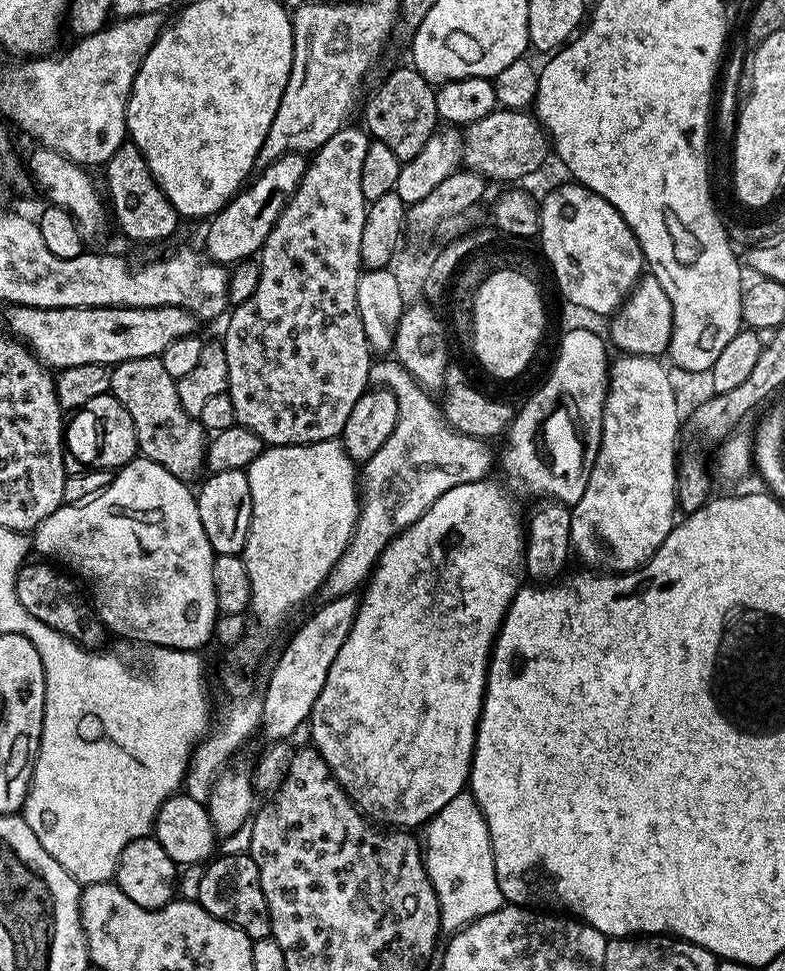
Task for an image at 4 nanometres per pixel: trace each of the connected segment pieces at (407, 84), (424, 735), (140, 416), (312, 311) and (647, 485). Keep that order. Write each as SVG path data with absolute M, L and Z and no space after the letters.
M396 68L369 98L364 108L364 120L372 140L390 146L390 150L394 150L402 162L413 160L422 146L426 146L426 142L430 142L430 138L438 131L436 88L429 84L417 68Z
M485 478L478 482L470 482L462 486L454 486L454 490L446 490L446 494L442 494L442 498L438 498L438 502L434 502L426 510L426 514L422 514L422 518L418 518L418 522L414 522L406 530L402 530L393 540L388 543L386 550L380 555L372 575L368 577L362 588L360 596L360 605L358 606L358 614L354 618L354 626L350 626L350 634L346 638L346 642L342 642L342 650L338 650L338 658L334 658L334 662L330 666L330 674L326 674L326 686L322 686L322 694L318 694L318 702L314 702L314 710L310 717L310 729L312 728L311 747L316 749L318 755L324 759L326 766L330 766L330 770L334 774L334 778L342 786L342 790L350 797L352 803L368 817L369 820L380 826L391 826L396 830L416 830L421 826L427 825L434 814L438 814L438 810L442 810L442 806L446 806L446 802L450 802L455 796L461 795L465 791L468 783L468 775L470 774L470 766L472 765L472 755L474 754L474 746L476 745L476 731L478 730L478 722L482 714L482 706L484 705L484 691L486 690L486 682L488 681L488 662L492 658L492 646L496 642L496 636L500 632L500 627L504 621L504 615L508 613L508 607L512 599L516 597L516 593L520 591L526 580L526 569L524 566L524 546L526 543L526 524L520 520L520 508L516 504L512 504L512 500L508 497L508 492L493 478Z
M160 357L134 358L111 369L112 395L130 410L130 418L134 418L134 430L138 434L139 455L146 460L153 460L162 465L170 474L180 480L192 482L192 479L206 468L209 437L204 436L204 428L197 417L186 414L182 410L182 402L178 402L176 379L166 374L166 366L162 366Z
M352 127L330 134L321 148L311 153L298 190L258 253L258 290L246 302L235 305L227 317L228 329L222 337L228 371L226 396L232 399L235 423L258 434L268 446L337 439L343 433L346 418L350 418L350 410L354 410L354 402L370 387L368 375L374 352L368 345L355 300L362 273L362 226L366 226L369 205L358 185L370 136L363 127Z
M620 354L611 361L608 373L608 397L604 403L604 417L602 418L602 442L596 455L594 466L590 470L590 482L586 482L586 494L582 494L579 502L571 505L572 521L570 530L572 539L570 548L573 553L580 555L581 565L595 570L601 574L623 574L635 572L643 564L647 564L648 559L656 553L658 546L666 542L668 535L672 533L674 525L678 520L678 505L676 502L676 465L678 463L678 451L676 452L676 439L680 436L680 416L682 409L674 400L673 387L667 378L668 368L660 365L661 361L654 356L630 356Z

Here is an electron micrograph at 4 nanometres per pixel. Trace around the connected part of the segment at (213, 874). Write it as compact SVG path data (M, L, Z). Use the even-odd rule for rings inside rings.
M241 850L233 856L217 855L201 872L204 873L196 884L194 896L206 911L230 926L238 926L238 930L245 932L253 941L272 935L270 910L266 894L262 894L262 878L258 874L258 862L254 862L251 854Z

